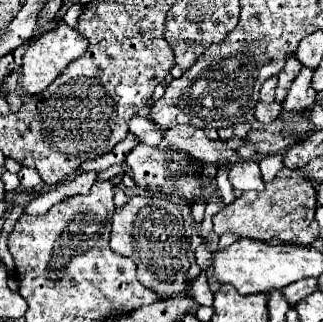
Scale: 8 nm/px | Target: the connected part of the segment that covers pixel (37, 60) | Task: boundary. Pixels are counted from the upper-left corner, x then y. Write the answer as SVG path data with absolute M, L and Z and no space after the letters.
M60 22L54 30L42 32L38 38L28 40L28 50L22 56L22 88L32 94L40 94L74 58L80 58L88 48L86 38L78 34L74 28Z

